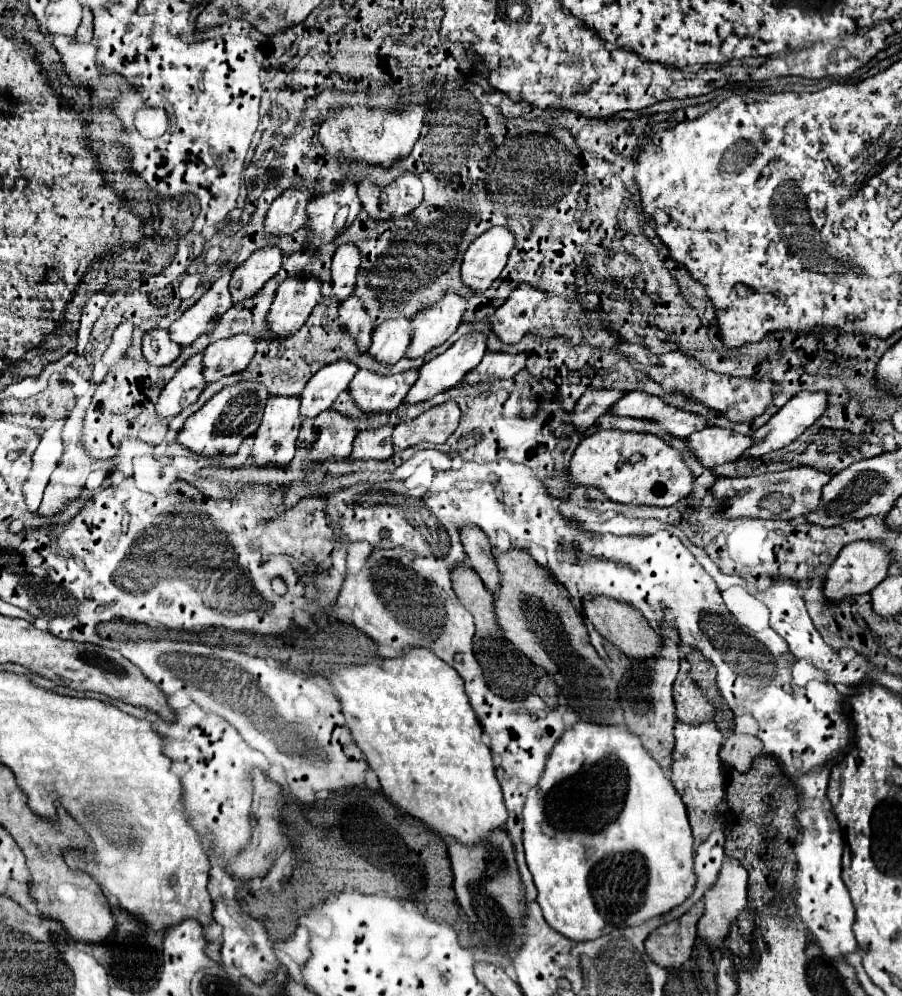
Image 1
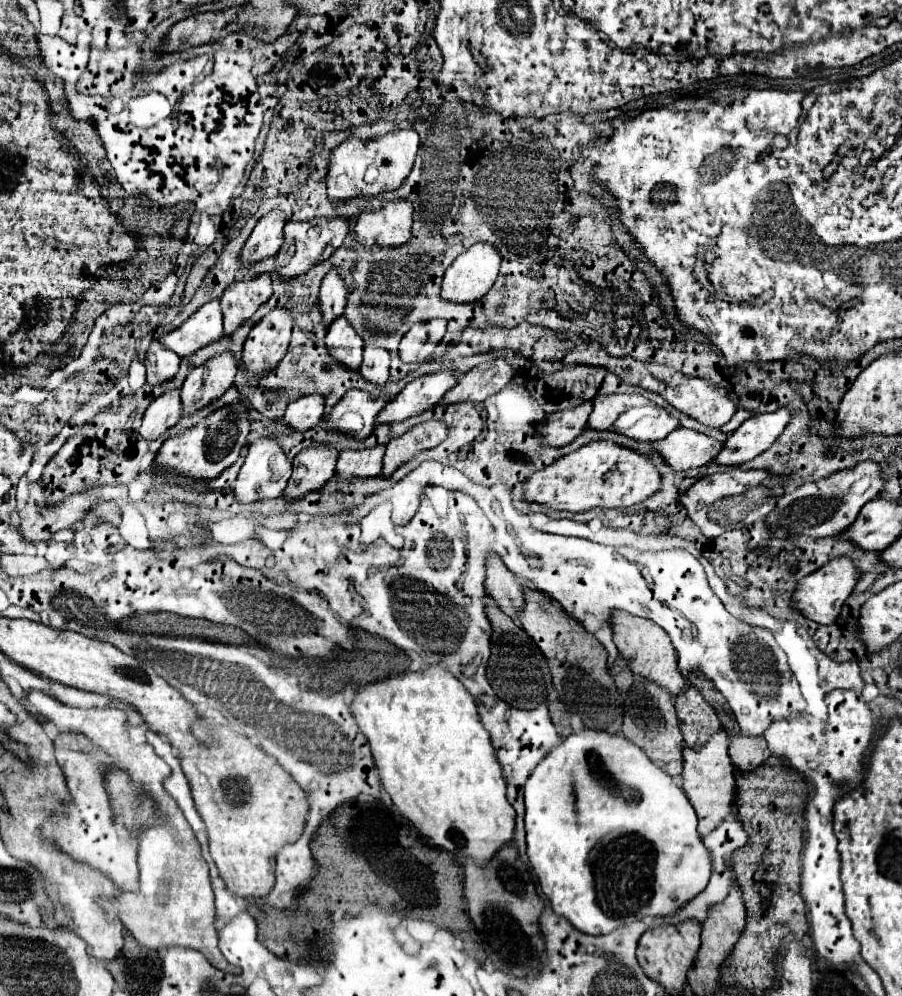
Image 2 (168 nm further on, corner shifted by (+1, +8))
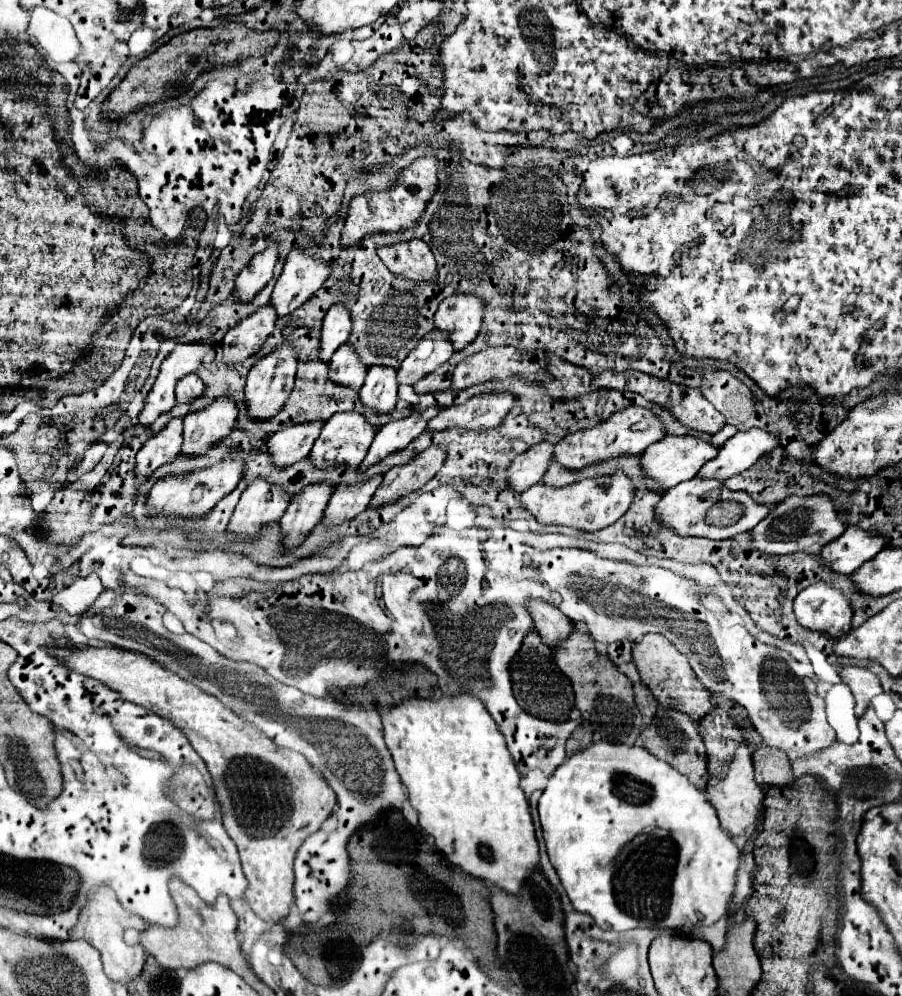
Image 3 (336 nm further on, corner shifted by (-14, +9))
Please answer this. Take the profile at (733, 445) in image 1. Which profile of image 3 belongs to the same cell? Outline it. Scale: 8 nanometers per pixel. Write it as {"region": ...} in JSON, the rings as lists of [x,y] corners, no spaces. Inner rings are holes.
{"region":[[[664,437],[658,443],[652,443],[642,455],[640,455],[640,467],[644,471],[644,477],[648,479],[646,487],[650,491],[666,491],[670,487],[676,487],[682,481],[688,481],[692,477],[696,477],[696,473],[700,471],[700,467],[712,459],[718,453],[718,449],[714,449],[710,443],[698,441],[694,437]]]}

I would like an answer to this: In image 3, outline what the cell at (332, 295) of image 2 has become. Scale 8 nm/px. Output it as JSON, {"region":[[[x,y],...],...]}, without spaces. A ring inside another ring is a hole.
{"region":[[[334,305],[324,317],[324,325],[320,333],[320,361],[328,363],[332,359],[336,349],[340,349],[348,341],[350,329],[352,323],[348,309],[344,305]]]}

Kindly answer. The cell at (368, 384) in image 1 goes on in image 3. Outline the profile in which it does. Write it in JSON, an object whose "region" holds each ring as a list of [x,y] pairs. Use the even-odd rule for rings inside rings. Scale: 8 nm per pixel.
{"region":[[[336,413],[324,423],[308,457],[310,457],[312,465],[318,469],[328,469],[334,465],[340,465],[344,469],[358,469],[358,465],[364,461],[364,455],[368,453],[368,447],[372,443],[372,435],[376,435],[376,429],[370,427],[362,415]]]}

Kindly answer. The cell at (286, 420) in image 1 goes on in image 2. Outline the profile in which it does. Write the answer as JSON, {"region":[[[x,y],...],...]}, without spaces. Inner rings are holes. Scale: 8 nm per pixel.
{"region":[[[261,436],[257,442],[253,442],[249,446],[249,454],[245,456],[241,472],[231,488],[239,502],[255,502],[261,498],[275,498],[275,496],[283,494],[289,476],[291,476],[291,460],[285,454],[285,450],[281,448],[279,438]]]}

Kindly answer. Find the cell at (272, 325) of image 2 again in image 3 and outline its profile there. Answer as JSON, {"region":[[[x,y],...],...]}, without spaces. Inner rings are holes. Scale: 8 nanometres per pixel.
{"region":[[[288,343],[280,345],[274,353],[270,353],[270,355],[266,355],[266,357],[262,357],[262,359],[256,361],[256,365],[248,373],[246,391],[244,391],[244,401],[246,401],[248,417],[250,419],[266,421],[266,419],[272,419],[276,413],[280,413],[280,409],[284,407],[288,395],[294,389],[296,365],[298,365],[298,361],[294,357],[294,349]]]}

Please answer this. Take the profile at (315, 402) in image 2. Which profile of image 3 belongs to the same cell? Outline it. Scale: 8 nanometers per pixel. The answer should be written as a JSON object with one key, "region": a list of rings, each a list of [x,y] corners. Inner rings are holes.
{"region":[[[308,423],[308,425],[292,425],[266,441],[266,451],[274,467],[284,469],[288,465],[298,463],[300,459],[308,457],[316,435],[320,435],[324,423]]]}

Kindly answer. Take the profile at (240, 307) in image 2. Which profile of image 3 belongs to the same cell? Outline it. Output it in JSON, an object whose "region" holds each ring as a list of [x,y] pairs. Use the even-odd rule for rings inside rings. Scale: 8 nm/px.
{"region":[[[262,307],[262,311],[256,311],[256,315],[250,315],[250,319],[240,321],[234,329],[230,329],[222,343],[222,363],[224,365],[236,365],[242,363],[246,357],[256,355],[268,335],[274,331],[276,315],[272,315],[272,307]]]}

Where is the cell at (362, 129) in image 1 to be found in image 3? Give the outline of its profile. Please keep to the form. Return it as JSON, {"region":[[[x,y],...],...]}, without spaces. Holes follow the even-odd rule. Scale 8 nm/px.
{"region":[[[420,157],[408,167],[396,181],[394,187],[382,193],[368,193],[368,195],[358,195],[350,203],[350,211],[344,223],[344,231],[340,237],[342,247],[354,247],[358,245],[364,237],[368,235],[378,235],[378,233],[398,233],[404,229],[412,229],[418,219],[424,213],[424,207],[430,203],[432,195],[438,189],[438,163],[434,157]]]}

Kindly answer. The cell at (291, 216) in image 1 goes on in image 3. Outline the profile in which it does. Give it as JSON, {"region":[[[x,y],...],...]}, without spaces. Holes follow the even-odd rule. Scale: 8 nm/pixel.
{"region":[[[270,243],[262,253],[258,253],[248,267],[240,271],[234,285],[234,297],[248,303],[252,301],[272,279],[274,265],[278,261],[278,245]]]}

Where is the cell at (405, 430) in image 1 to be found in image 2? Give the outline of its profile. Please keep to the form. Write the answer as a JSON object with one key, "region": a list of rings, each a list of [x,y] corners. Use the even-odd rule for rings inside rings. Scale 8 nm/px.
{"region":[[[425,420],[413,428],[409,428],[403,436],[393,438],[387,444],[387,452],[383,458],[383,476],[391,476],[395,468],[415,456],[419,450],[435,448],[447,438],[447,424],[443,420]]]}

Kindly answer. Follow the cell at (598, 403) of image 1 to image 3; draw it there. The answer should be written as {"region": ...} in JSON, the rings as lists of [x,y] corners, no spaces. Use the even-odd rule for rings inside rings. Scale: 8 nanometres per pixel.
{"region":[[[546,441],[530,447],[522,455],[516,455],[506,471],[508,489],[514,493],[522,493],[528,487],[536,485],[546,473],[548,463],[552,461],[552,449],[554,449],[554,443]]]}

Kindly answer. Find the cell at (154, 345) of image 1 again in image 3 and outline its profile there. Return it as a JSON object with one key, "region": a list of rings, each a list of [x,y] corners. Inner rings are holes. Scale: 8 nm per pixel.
{"region":[[[196,373],[186,375],[184,379],[180,379],[180,383],[176,387],[176,401],[178,403],[192,403],[194,399],[202,397],[204,391],[206,391],[204,383]]]}

